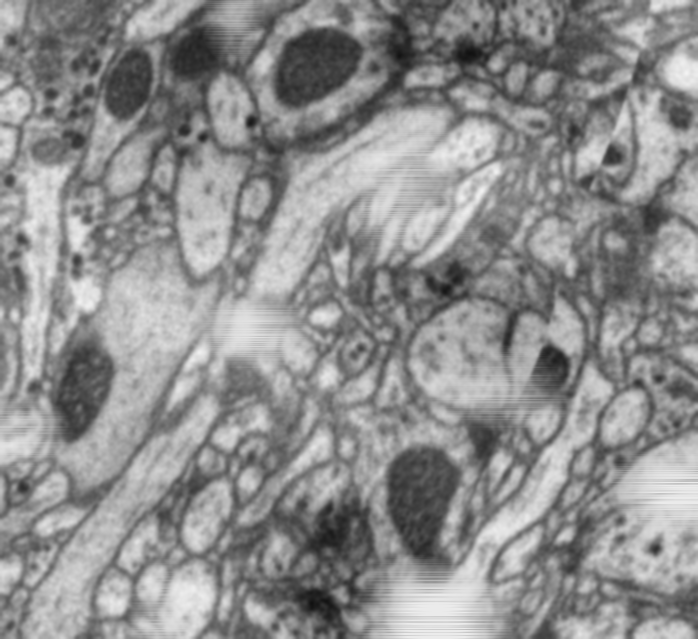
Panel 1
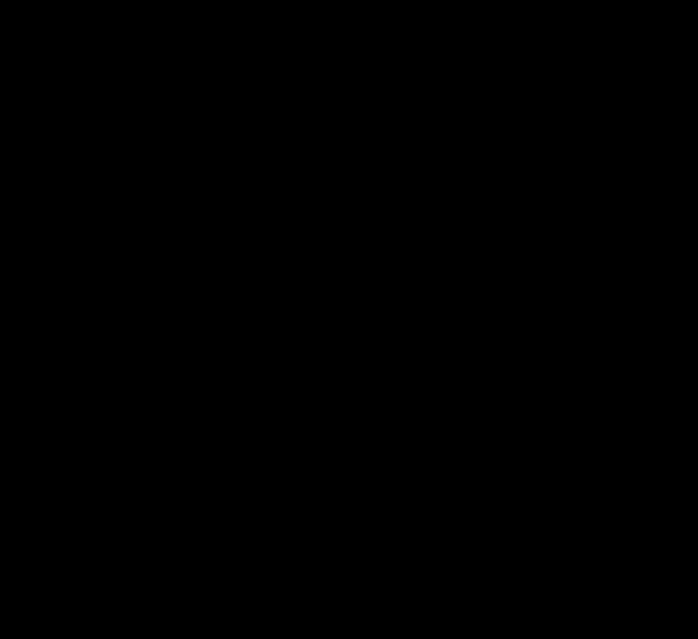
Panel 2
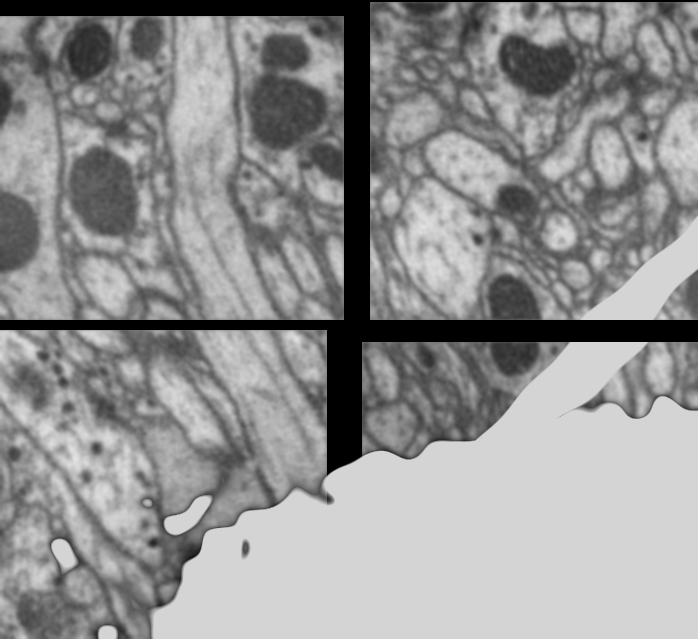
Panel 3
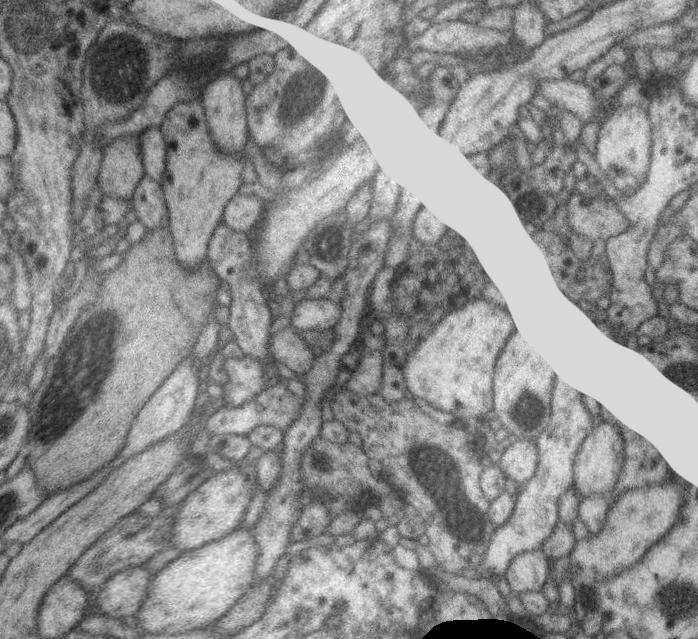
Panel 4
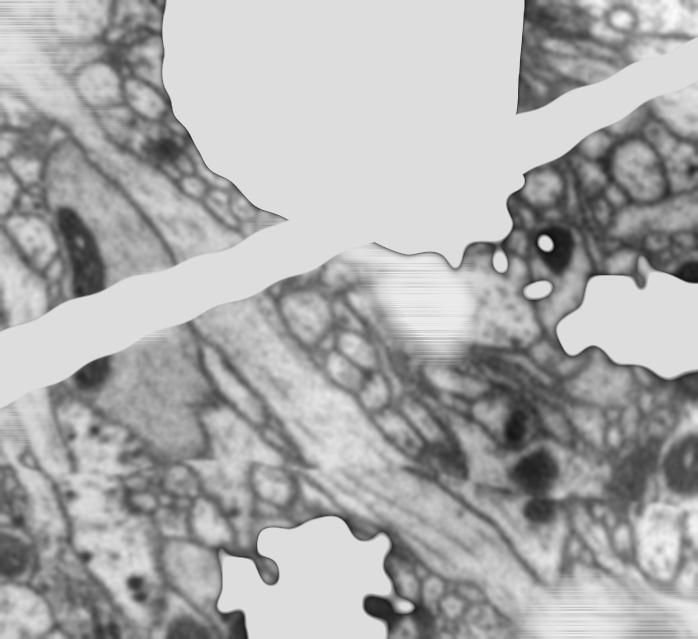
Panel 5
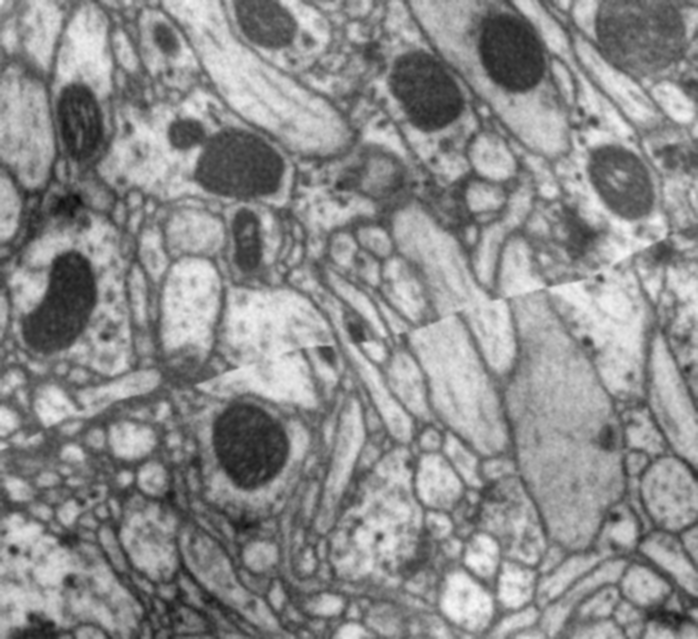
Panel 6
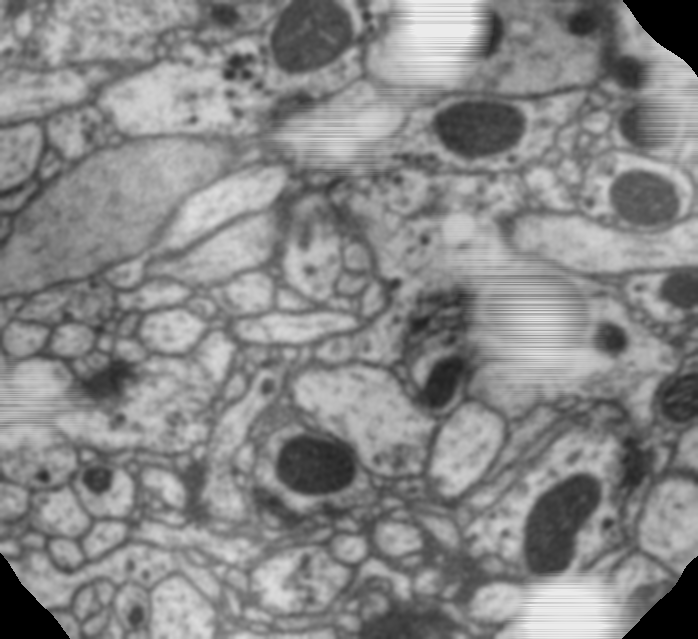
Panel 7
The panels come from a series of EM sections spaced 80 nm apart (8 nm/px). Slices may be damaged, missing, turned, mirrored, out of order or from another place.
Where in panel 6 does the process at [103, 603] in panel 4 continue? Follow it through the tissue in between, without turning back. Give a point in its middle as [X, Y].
[482, 553]

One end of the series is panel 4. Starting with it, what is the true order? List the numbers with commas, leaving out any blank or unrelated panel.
4, 1, 5, 3, 6, 7

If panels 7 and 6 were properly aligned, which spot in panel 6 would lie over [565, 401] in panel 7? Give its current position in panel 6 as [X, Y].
[153, 213]

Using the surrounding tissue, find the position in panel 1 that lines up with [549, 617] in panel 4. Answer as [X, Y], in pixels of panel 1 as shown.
[538, 593]

